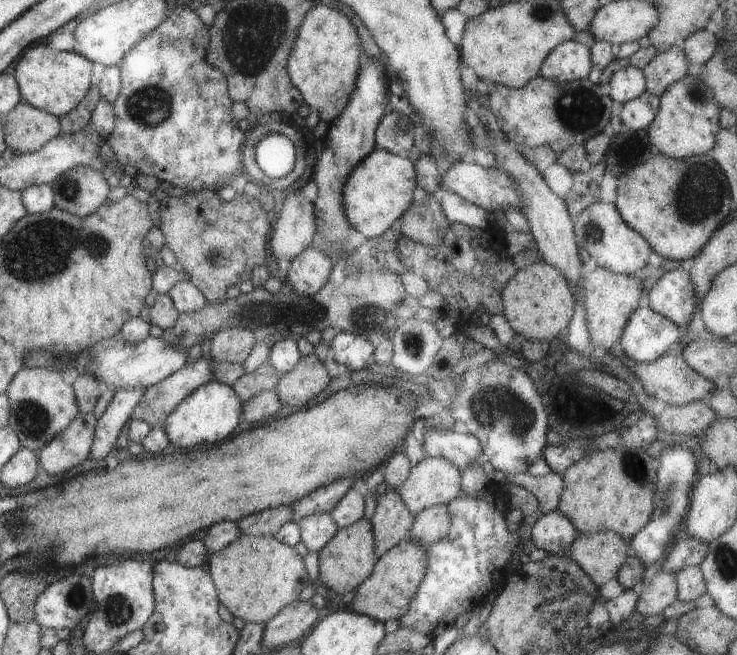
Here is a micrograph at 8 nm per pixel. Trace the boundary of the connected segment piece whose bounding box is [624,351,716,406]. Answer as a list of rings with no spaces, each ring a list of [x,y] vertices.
[[[667,352],[657,360],[650,362],[632,362],[630,358],[624,359],[628,366],[634,370],[634,374],[641,379],[642,391],[657,400],[663,400],[668,406],[684,406],[700,400],[705,401],[708,394],[716,388],[716,384],[704,376],[698,375],[690,369],[679,353]]]

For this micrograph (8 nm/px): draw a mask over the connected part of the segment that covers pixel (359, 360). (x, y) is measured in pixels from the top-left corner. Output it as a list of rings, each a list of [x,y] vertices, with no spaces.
[[[345,331],[338,332],[329,346],[331,357],[352,371],[365,369],[375,350],[368,338]]]

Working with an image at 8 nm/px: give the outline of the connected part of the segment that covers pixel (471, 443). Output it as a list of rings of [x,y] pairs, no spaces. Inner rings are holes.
[[[435,427],[419,436],[423,452],[428,457],[443,457],[450,460],[460,471],[466,470],[470,464],[479,462],[482,446],[476,436],[460,434],[454,430]]]

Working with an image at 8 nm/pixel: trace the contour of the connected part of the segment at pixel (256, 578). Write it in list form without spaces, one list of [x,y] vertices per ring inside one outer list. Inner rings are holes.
[[[241,535],[238,540],[209,556],[205,567],[211,575],[220,604],[246,624],[267,623],[287,605],[299,599],[300,593],[309,584],[303,558],[298,555],[294,547],[284,545],[272,536]]]

